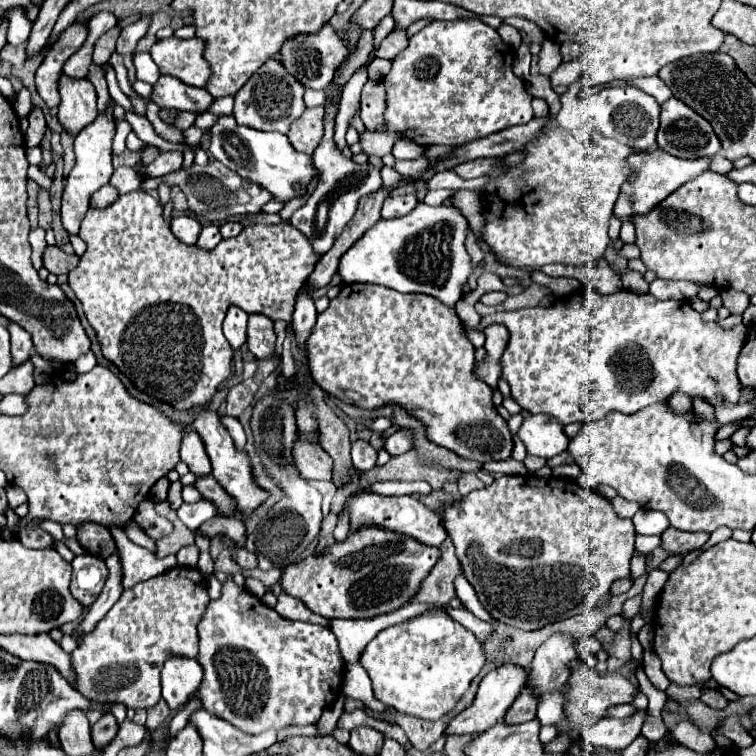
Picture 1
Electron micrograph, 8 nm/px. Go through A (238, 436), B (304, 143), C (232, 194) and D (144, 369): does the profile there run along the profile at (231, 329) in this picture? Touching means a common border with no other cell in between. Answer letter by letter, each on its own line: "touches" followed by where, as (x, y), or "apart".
A: apart
B: apart
C: apart
D: touches (224, 319)

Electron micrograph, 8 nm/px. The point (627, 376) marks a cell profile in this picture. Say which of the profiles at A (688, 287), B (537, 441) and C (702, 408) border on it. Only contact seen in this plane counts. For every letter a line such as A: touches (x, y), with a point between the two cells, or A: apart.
A: touches (667, 299)
B: touches (549, 417)
C: touches (704, 400)

